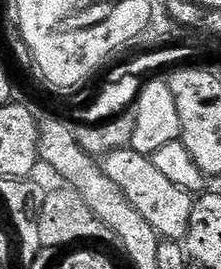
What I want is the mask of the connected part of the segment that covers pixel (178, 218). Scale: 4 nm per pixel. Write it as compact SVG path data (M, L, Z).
M131 149L109 151L103 156L102 166L106 177L110 177L114 185L118 185L126 201L130 201L130 205L134 205L134 209L138 209L138 213L142 213L142 217L146 217L150 225L154 225L161 240L180 241L187 236L188 218L194 202L193 192L178 189L178 185L173 185L154 166L154 161L149 156Z

